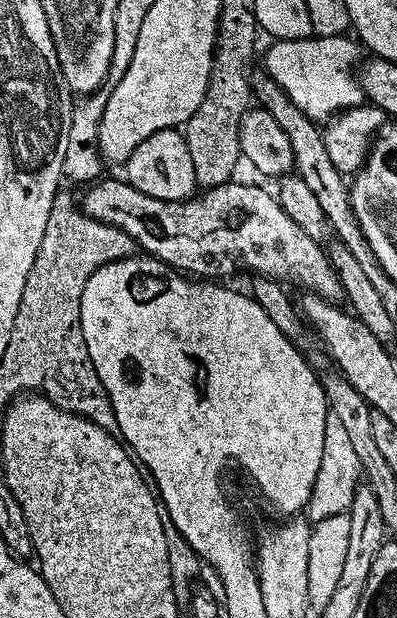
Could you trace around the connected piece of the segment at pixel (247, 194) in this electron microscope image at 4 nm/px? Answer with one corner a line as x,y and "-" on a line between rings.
106,178
91,183
85,189
88,191
84,194
84,202
82,201
83,213
90,215
94,220
121,229
127,236
135,238
137,247
145,255
164,262
173,271
187,272
192,276
216,276
212,275
220,270
220,262
216,258
222,257
223,254
237,254
246,265
253,266
251,269
257,274
273,280
297,278
307,293
316,294
322,300
333,304
345,301
344,289
330,264
325,247
315,242
298,224
294,224
290,216
286,216
275,193
267,194
260,186
247,186
244,182
231,180
220,186
205,189
199,196
193,196
185,201
167,202
138,192
127,180
120,179
119,182
116,178

